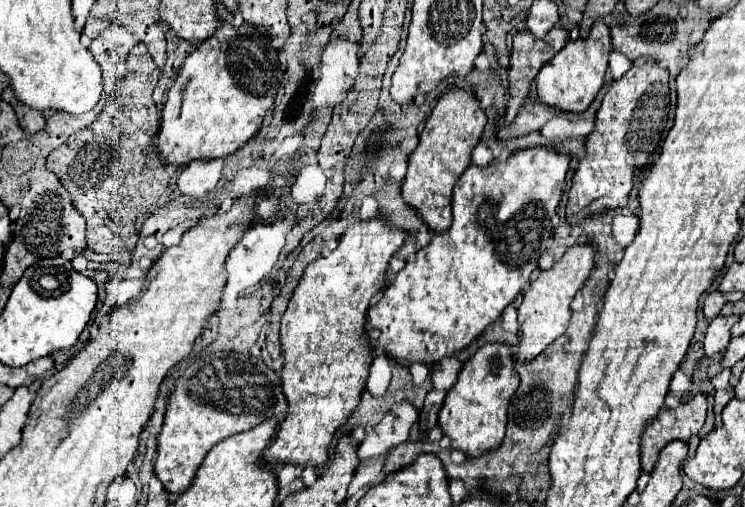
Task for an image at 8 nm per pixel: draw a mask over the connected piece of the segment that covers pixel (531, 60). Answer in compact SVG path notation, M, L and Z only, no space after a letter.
M554 26L544 38L534 38L528 30L518 32L514 36L514 46L512 46L512 56L510 56L510 72L508 72L508 82L510 82L510 100L506 106L506 124L510 124L518 112L518 108L522 106L524 98L530 92L530 82L536 78L536 74L540 72L540 68L554 58L556 52L560 52L564 48L568 40L568 30Z

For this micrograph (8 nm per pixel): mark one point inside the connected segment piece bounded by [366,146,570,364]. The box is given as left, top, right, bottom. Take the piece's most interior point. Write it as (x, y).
(454, 288)

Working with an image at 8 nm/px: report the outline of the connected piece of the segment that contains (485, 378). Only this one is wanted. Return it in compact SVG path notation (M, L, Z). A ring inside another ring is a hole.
M484 344L468 362L464 362L458 382L448 390L438 418L442 432L452 438L452 448L462 450L466 456L480 456L498 448L508 422L508 402L518 384L520 376L514 372L508 344Z

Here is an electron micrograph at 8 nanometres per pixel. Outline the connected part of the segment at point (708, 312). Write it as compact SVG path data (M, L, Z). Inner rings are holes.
M712 292L712 294L708 294L706 300L704 300L704 306L702 306L706 320L710 322L712 318L716 318L716 316L720 314L720 310L724 308L724 304L726 304L726 298L724 298L722 292Z

